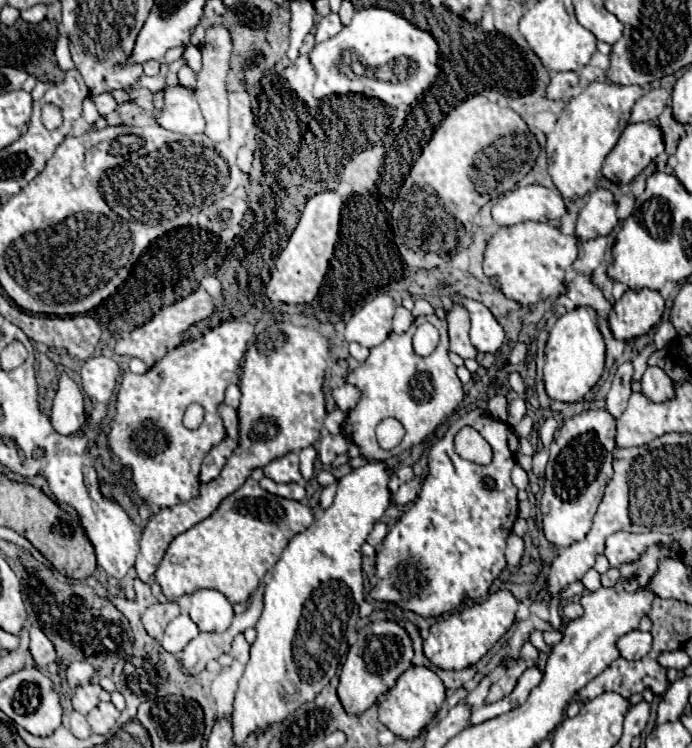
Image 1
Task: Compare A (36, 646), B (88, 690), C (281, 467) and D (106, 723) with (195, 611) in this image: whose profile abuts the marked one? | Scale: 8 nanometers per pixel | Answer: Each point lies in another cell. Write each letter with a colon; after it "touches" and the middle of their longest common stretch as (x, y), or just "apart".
A: apart
B: apart
C: apart
D: apart

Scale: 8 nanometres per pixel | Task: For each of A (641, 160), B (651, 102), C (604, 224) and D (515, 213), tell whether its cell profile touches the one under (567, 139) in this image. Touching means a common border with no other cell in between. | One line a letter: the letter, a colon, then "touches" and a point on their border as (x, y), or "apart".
A: touches (611, 149)
B: touches (633, 106)
C: touches (590, 192)
D: touches (561, 195)

